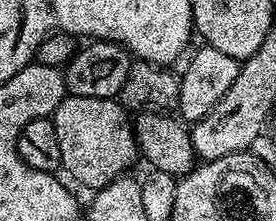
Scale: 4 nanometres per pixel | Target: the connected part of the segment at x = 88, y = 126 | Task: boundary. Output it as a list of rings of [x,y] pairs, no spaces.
[[[68,94],[60,102],[60,106],[56,106],[52,119],[56,126],[56,139],[60,141],[61,171],[67,172],[72,179],[79,180],[84,187],[90,188],[89,190],[103,188],[118,176],[127,175],[134,159],[139,159],[138,140],[134,136],[131,113],[117,99],[80,98]]]

